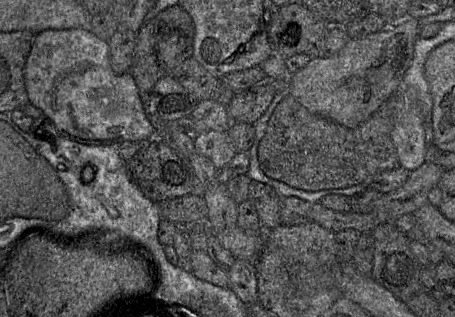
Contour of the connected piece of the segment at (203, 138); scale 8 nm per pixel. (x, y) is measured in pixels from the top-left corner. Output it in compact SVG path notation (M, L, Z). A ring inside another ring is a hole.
M206 131L193 136L195 152L208 158L214 166L227 166L236 152L233 150L227 132Z

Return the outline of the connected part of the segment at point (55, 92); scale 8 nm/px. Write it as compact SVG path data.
M87 27L44 30L35 34L23 70L29 103L50 119L59 136L94 146L118 146L124 141L151 141L157 138L158 126L146 115L138 88L131 74L116 74L110 64L109 44Z

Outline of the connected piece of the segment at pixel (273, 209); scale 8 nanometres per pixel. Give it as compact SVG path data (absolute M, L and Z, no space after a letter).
M252 180L248 199L258 213L263 230L271 230L280 222L281 195L270 185Z

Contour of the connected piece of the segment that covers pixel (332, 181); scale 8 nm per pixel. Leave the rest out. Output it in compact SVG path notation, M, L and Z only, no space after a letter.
M287 95L277 105L258 149L259 164L264 174L279 182L304 191L339 189L364 183L375 175L400 167L391 139L395 96L391 96L367 121L356 128L344 127L328 118L309 112L293 96Z

